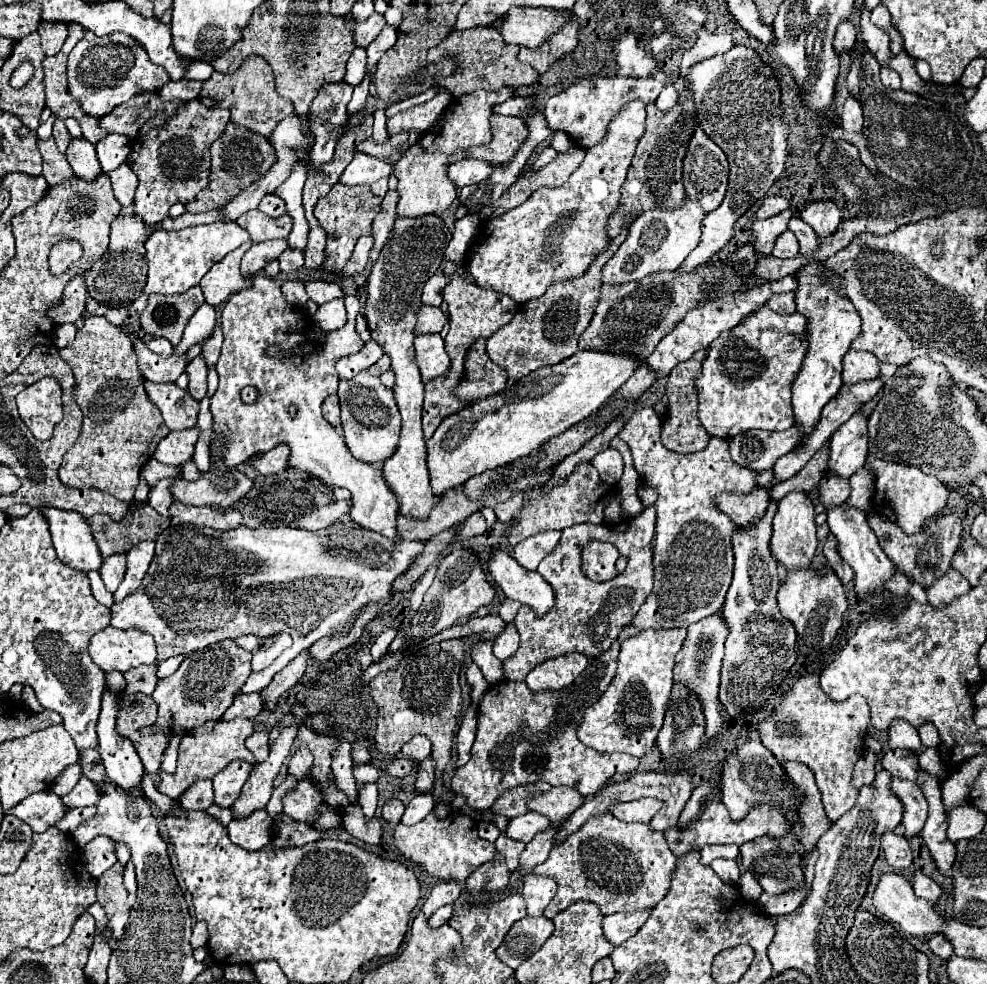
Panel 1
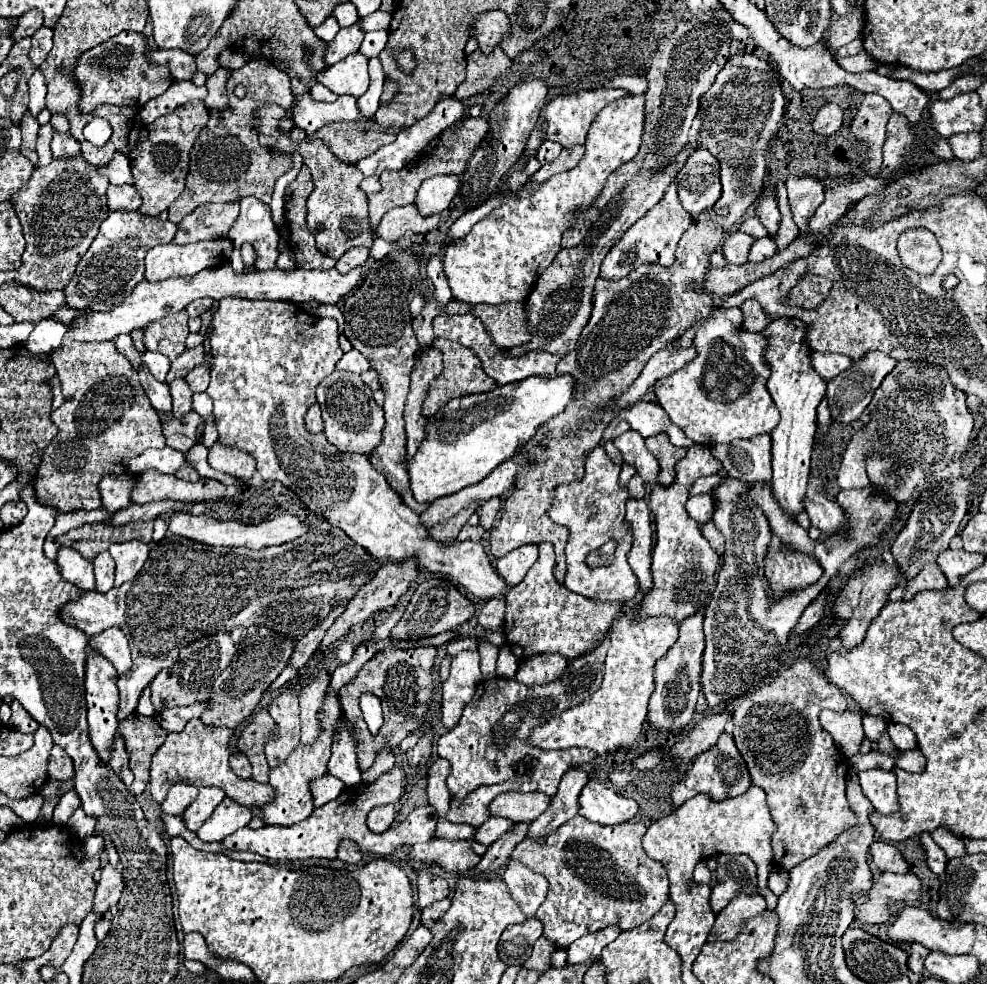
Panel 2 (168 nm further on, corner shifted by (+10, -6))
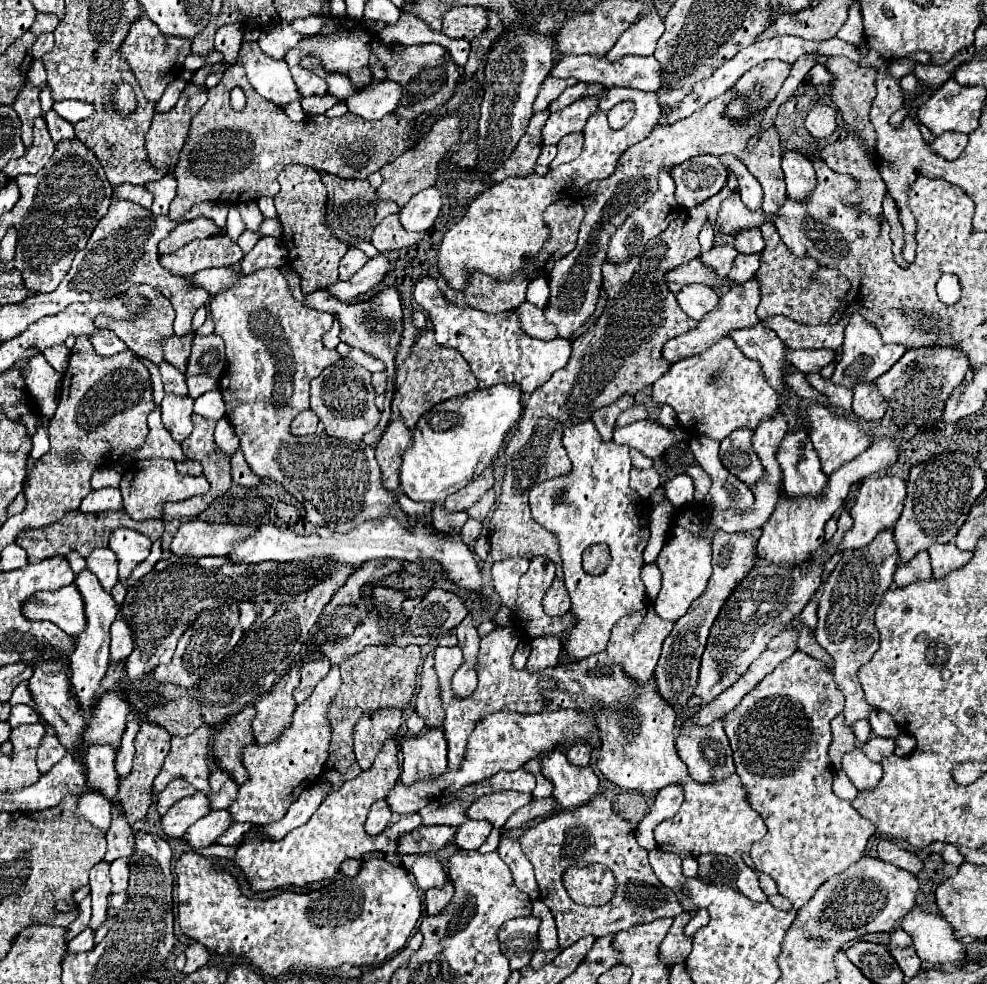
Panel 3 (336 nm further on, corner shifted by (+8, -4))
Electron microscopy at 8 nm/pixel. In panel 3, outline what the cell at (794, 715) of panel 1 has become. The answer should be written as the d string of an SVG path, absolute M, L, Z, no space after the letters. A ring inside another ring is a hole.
M796 651L768 673L738 707L724 717L724 729L734 751L736 773L748 791L750 805L768 825L768 833L754 843L750 857L758 871L768 873L776 881L780 895L788 897L794 909L806 905L826 879L840 875L846 867L856 863L864 855L870 835L876 831L874 823L858 815L850 801L838 799L832 791L834 775L828 759L828 747L832 741L830 721L842 711L844 695L834 683L834 671L826 669L826 663L820 659Z

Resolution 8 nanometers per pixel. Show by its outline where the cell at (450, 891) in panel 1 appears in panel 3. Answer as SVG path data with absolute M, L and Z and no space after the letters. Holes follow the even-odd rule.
M418 857L410 871L422 891L428 891L432 887L444 887L448 881L442 865L434 857Z

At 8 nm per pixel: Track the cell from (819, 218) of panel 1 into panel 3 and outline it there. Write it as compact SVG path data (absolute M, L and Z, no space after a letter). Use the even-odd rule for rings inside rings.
M786 151L782 157L782 169L786 175L788 197L798 203L804 203L804 199L812 195L816 181L818 181L812 161L808 161L796 151Z

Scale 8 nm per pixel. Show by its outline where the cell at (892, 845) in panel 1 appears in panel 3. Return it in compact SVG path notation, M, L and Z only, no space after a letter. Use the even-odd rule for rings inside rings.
M880 839L880 843L878 843L878 859L888 861L888 863L892 863L892 865L896 865L900 869L906 869L906 871L910 871L914 875L922 869L922 861L914 853L898 847L896 843L892 843L888 839Z

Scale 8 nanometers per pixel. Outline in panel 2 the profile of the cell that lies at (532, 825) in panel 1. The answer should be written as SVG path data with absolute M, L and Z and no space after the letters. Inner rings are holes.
M490 817L486 823L482 823L474 831L474 841L490 847L492 841L496 841L500 835L504 835L512 827L514 827L514 821L504 821L504 819L498 819L498 817Z

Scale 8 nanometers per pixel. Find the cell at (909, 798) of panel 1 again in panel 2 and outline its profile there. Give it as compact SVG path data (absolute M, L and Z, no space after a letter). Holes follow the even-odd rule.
M868 769L858 773L862 793L870 799L878 813L894 813L896 809L896 775L884 769Z

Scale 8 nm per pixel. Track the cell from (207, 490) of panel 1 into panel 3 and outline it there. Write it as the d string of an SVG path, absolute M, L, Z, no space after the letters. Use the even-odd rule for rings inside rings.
M144 459L136 461L122 477L120 491L124 499L124 511L132 519L160 519L160 507L166 501L184 501L194 495L204 495L204 491L210 489L210 483L206 477L190 477L190 475L180 475L174 467L174 461L166 459Z

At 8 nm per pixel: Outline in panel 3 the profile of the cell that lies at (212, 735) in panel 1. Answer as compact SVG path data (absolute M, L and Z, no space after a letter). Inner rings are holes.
M202 725L186 737L172 737L172 749L154 779L154 793L164 791L176 777L192 783L198 791L210 793L212 737L214 729L210 725Z

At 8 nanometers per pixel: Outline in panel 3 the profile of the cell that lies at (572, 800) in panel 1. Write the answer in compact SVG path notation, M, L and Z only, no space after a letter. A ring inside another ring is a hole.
M520 791L492 793L492 795L484 795L484 797L476 799L470 805L468 815L470 815L470 819L486 819L496 829L500 829L514 811L518 811L520 807L524 807L530 801L532 801L532 795L526 795Z

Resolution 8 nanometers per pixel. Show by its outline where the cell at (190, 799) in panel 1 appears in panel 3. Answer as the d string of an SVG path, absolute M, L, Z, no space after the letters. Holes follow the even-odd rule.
M174 779L174 781L170 781L170 785L168 785L162 793L158 793L156 809L158 809L160 815L166 815L166 811L168 811L176 801L180 801L182 797L194 795L194 793L196 793L196 789L194 789L190 783L182 781L182 779Z

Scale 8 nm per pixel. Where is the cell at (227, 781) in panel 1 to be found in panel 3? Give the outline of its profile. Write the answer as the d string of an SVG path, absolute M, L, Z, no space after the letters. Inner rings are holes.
M198 791L186 799L180 799L170 807L170 811L162 817L162 829L168 837L184 837L188 827L208 813L210 813L210 799L206 793Z

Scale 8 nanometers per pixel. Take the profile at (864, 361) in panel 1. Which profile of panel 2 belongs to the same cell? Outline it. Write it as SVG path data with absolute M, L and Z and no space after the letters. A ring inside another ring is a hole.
M812 353L810 355L812 369L824 381L830 381L832 377L836 377L838 373L842 373L844 369L848 369L850 363L852 363L852 359L846 357L846 355L836 355L836 353Z

